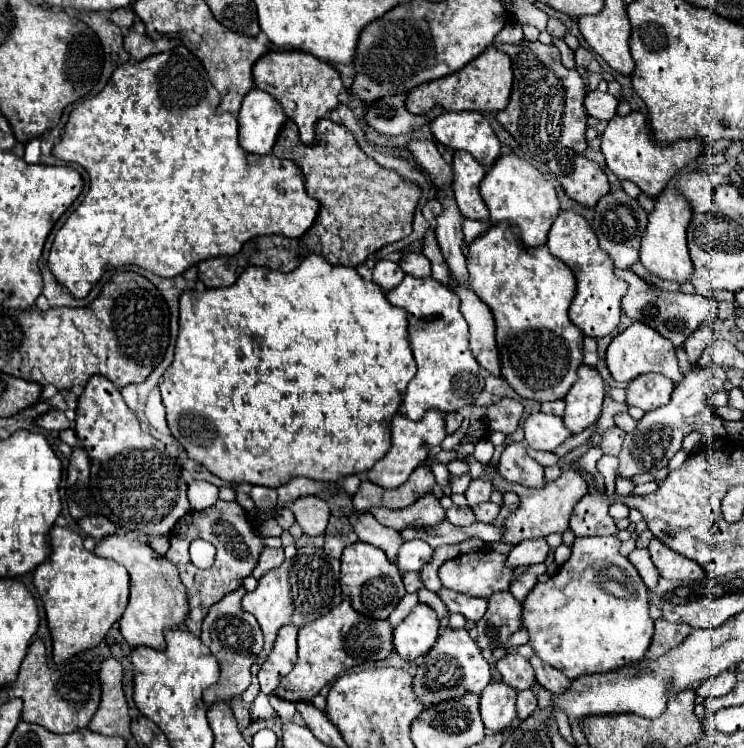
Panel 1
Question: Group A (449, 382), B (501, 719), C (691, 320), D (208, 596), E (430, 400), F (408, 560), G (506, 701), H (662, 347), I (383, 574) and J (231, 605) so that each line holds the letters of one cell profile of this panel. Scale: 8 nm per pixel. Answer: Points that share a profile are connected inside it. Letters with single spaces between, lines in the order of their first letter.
A E
B G
C
D
F
H
I
J

